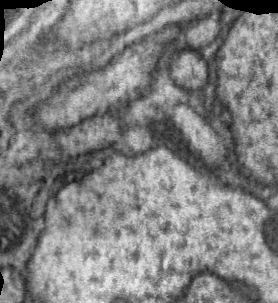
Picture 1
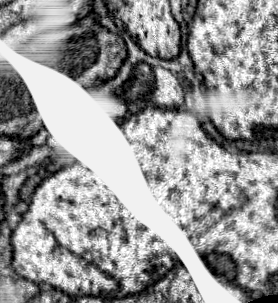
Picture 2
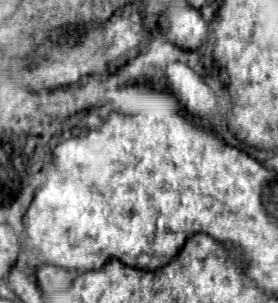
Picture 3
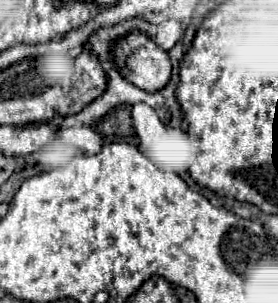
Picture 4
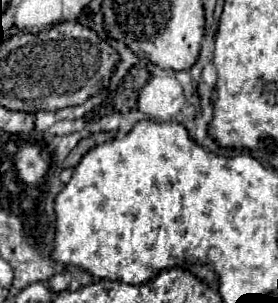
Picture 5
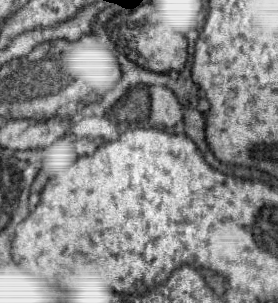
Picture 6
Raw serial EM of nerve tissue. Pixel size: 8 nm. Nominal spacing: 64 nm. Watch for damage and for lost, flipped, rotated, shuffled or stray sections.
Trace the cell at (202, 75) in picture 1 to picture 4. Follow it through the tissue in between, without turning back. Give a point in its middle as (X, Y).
(152, 68)

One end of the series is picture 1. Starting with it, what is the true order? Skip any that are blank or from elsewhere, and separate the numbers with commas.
1, 3, 4, 6, 2, 5

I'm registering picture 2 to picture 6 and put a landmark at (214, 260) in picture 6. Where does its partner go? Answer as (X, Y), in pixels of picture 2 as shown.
(229, 240)

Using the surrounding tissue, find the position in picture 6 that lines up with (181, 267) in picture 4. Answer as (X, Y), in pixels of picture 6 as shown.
(212, 248)

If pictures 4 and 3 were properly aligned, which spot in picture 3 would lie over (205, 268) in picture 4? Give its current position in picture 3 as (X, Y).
(248, 223)

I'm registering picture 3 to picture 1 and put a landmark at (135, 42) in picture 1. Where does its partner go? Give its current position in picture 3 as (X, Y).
(136, 0)

